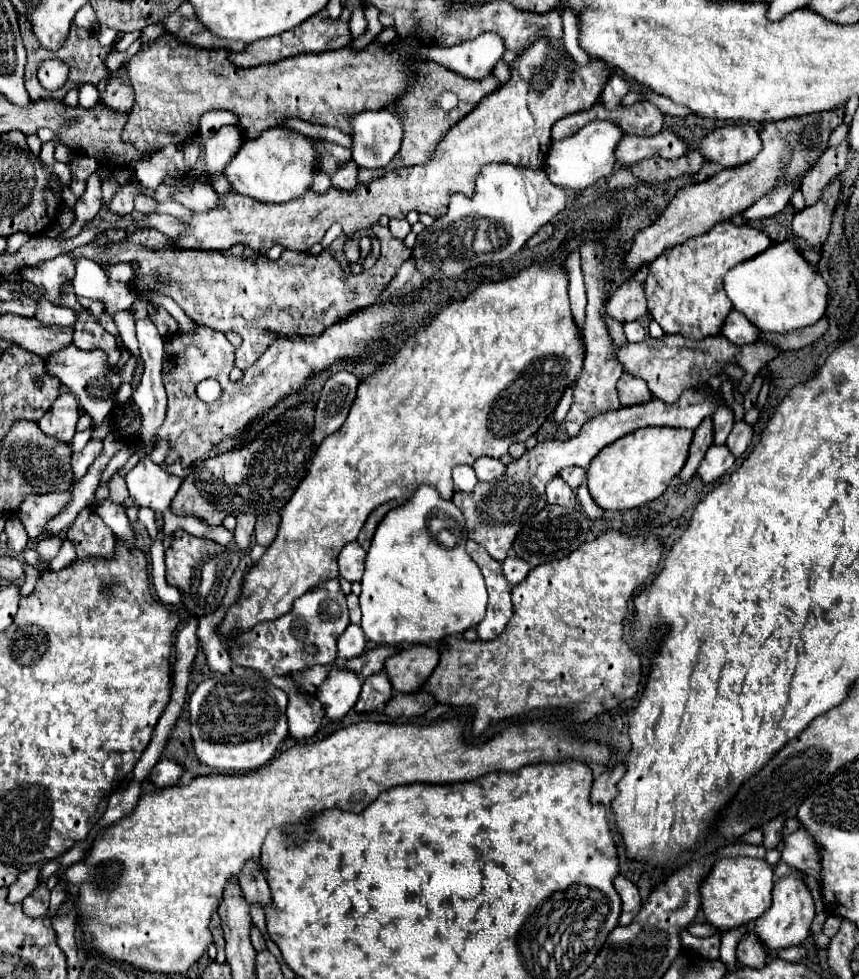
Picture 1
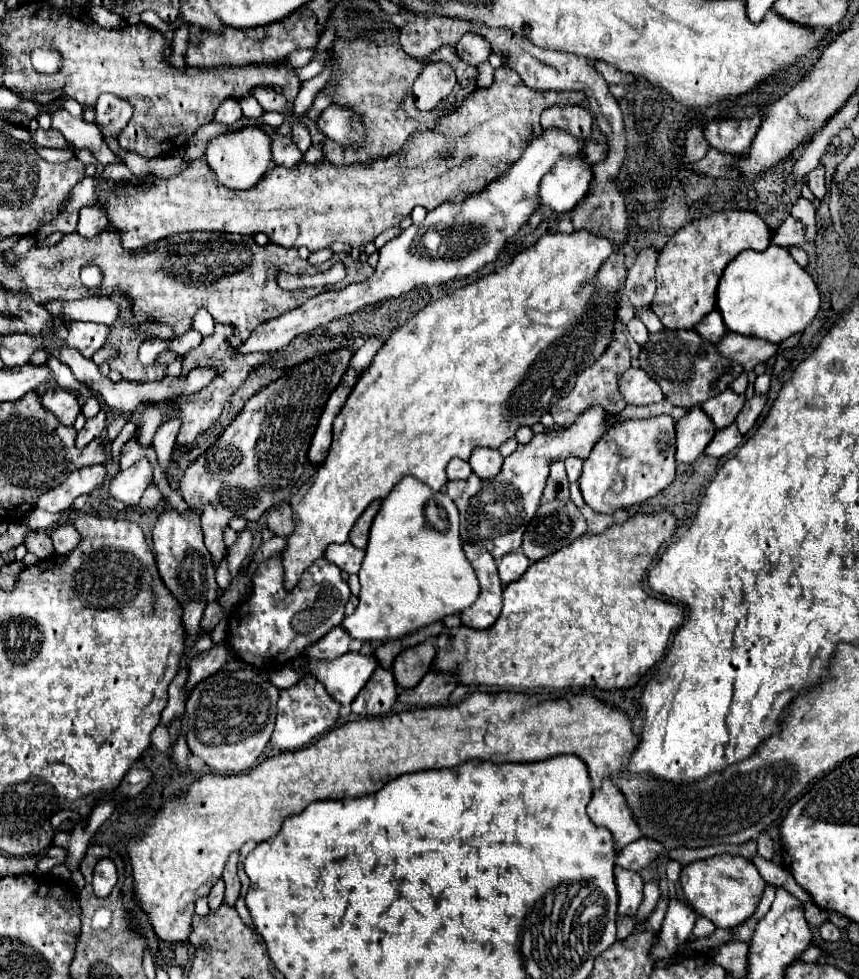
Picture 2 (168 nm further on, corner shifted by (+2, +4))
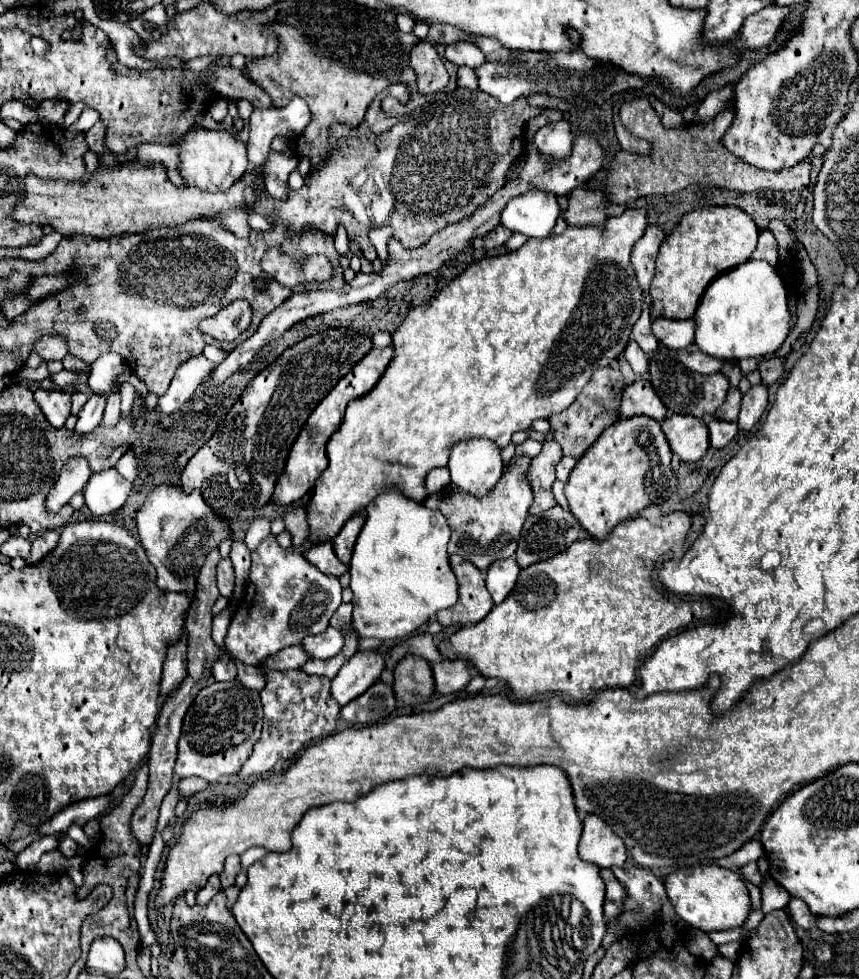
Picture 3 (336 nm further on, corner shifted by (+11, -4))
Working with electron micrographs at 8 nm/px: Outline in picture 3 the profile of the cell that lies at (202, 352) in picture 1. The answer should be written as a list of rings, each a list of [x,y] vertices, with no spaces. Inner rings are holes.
[[[237,300],[223,308],[217,316],[201,322],[201,332],[209,334],[217,340],[235,340],[243,330],[251,324],[253,310],[245,300]]]

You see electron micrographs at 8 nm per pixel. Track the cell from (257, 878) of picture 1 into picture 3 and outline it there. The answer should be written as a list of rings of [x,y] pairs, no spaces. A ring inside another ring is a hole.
[[[249,848],[245,854],[241,854],[241,864],[243,864],[243,870],[247,870],[253,862],[261,860],[265,854],[267,854],[267,850],[265,850],[265,848]]]

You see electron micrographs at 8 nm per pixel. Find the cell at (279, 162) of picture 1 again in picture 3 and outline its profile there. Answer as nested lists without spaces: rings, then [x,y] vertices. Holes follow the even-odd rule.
[[[189,130],[185,134],[175,136],[175,146],[179,146],[179,172],[189,186],[199,186],[209,192],[227,190],[233,182],[237,182],[247,170],[247,150],[245,144],[223,130]]]

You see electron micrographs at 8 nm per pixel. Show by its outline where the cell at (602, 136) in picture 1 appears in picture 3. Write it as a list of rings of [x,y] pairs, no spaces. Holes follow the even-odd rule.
[[[527,192],[513,198],[501,212],[501,226],[513,234],[523,234],[527,238],[547,238],[553,232],[555,220],[561,216],[555,194],[547,192]]]

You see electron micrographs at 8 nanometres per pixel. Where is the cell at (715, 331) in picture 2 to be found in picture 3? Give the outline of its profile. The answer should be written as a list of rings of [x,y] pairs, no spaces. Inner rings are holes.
[[[655,318],[655,320],[651,320],[651,330],[663,346],[677,350],[677,348],[687,348],[693,344],[695,322],[693,320]]]

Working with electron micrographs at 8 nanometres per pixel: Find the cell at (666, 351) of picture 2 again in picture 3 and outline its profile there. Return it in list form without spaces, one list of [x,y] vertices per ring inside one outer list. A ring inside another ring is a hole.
[[[669,360],[653,362],[649,366],[649,380],[651,380],[655,392],[659,394],[659,398],[663,400],[663,404],[669,408],[669,412],[691,414],[697,418],[707,418],[707,416],[711,418],[713,412],[723,404],[727,390],[729,390],[729,380],[721,372],[703,376],[703,374],[695,374],[679,364],[673,364]]]

